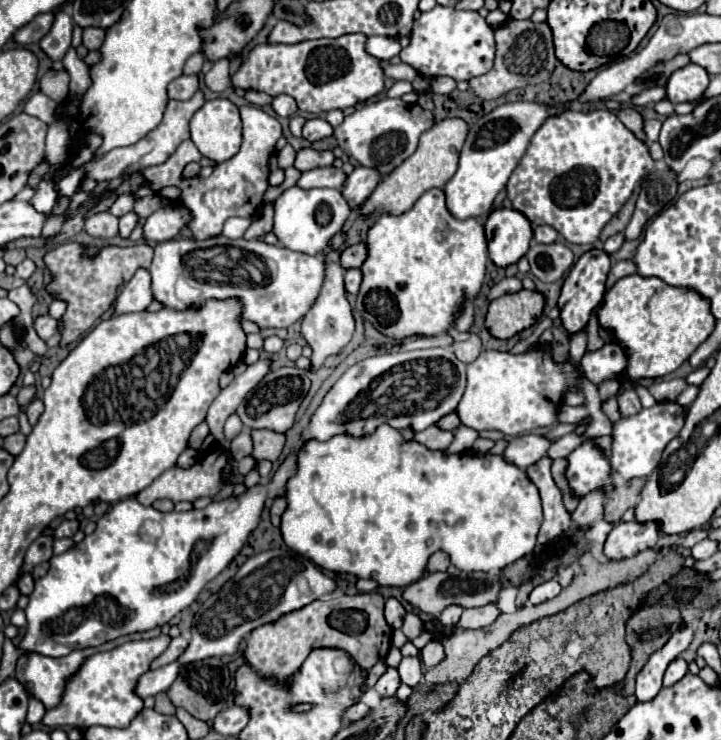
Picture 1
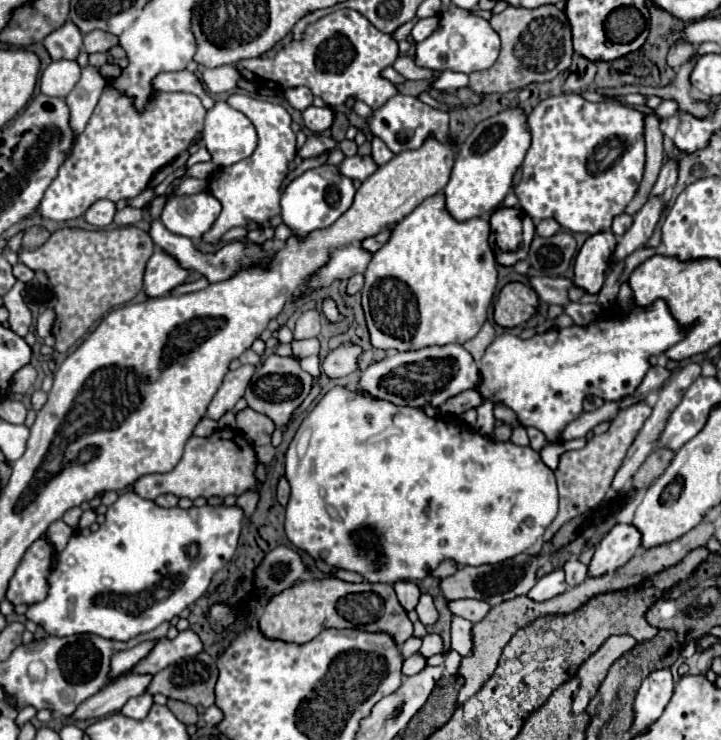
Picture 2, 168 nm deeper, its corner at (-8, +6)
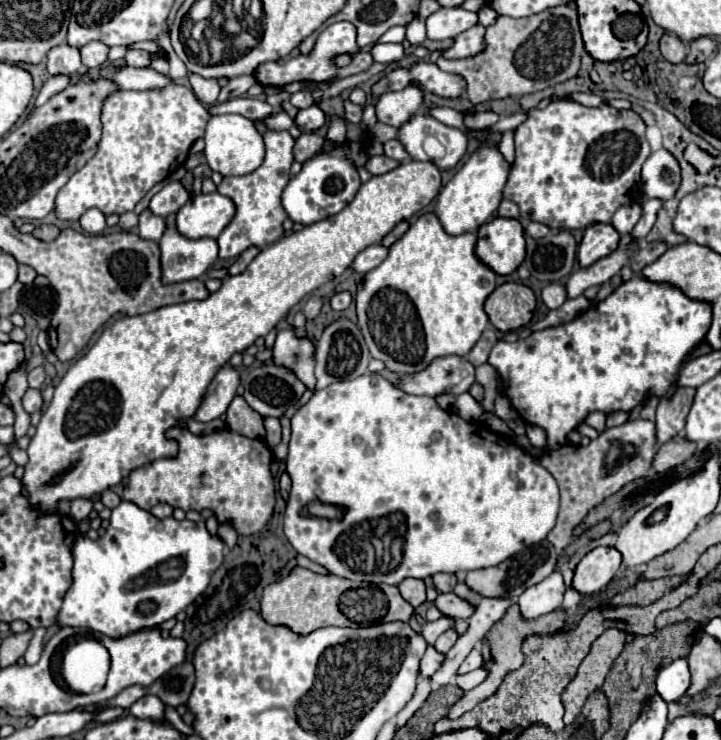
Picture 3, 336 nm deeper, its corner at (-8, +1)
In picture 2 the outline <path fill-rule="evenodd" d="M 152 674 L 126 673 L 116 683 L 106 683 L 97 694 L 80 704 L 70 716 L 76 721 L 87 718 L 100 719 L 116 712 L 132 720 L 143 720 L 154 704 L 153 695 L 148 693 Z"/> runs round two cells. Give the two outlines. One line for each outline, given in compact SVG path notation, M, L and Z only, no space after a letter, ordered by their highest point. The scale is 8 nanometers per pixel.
M126 673L116 683L107 682L97 694L81 703L77 711L69 718L76 721L87 718L100 719L119 712L129 698L148 693L152 679L153 675L148 673Z
M145 693L142 696L129 698L125 701L125 705L122 705L119 712L122 716L127 716L132 720L143 720L149 713L152 704L154 704L153 695Z

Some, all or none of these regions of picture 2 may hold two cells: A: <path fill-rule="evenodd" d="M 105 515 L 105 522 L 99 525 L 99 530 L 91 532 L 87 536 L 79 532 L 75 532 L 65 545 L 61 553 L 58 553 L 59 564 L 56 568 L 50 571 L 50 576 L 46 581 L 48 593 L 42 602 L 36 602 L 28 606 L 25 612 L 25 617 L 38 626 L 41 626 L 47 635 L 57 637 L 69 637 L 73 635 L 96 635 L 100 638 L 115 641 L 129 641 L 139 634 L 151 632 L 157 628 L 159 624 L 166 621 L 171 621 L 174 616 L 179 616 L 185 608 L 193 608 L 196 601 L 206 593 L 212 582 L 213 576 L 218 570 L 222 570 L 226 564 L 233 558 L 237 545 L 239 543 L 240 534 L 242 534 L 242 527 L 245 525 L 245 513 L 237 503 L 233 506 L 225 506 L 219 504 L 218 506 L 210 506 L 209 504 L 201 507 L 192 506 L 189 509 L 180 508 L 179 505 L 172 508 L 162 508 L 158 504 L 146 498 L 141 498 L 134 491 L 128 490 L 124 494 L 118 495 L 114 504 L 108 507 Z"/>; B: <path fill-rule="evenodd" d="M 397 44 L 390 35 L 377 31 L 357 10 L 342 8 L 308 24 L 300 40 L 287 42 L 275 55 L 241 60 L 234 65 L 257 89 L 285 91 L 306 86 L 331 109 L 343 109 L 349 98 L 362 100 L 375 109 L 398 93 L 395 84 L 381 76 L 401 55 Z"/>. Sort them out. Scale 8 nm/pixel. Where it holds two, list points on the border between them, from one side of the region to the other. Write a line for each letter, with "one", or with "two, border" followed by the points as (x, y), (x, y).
A: one
B: one

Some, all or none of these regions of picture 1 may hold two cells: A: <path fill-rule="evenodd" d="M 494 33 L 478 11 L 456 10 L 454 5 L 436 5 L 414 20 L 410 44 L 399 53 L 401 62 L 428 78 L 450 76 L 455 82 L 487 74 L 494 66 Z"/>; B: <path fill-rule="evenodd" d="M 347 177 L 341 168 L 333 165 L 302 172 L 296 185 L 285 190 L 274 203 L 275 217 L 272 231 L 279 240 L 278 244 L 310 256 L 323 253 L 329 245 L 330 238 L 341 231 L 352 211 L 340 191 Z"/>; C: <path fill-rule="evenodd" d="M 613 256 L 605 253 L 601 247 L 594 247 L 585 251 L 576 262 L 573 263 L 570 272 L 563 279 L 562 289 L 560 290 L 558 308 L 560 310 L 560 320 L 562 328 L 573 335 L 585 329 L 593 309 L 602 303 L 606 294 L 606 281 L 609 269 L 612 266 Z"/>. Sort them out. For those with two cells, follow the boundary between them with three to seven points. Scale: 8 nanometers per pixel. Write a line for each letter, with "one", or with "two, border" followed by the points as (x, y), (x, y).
A: one
B: two, border (295, 185), (303, 188), (333, 187), (339, 189)
C: one

